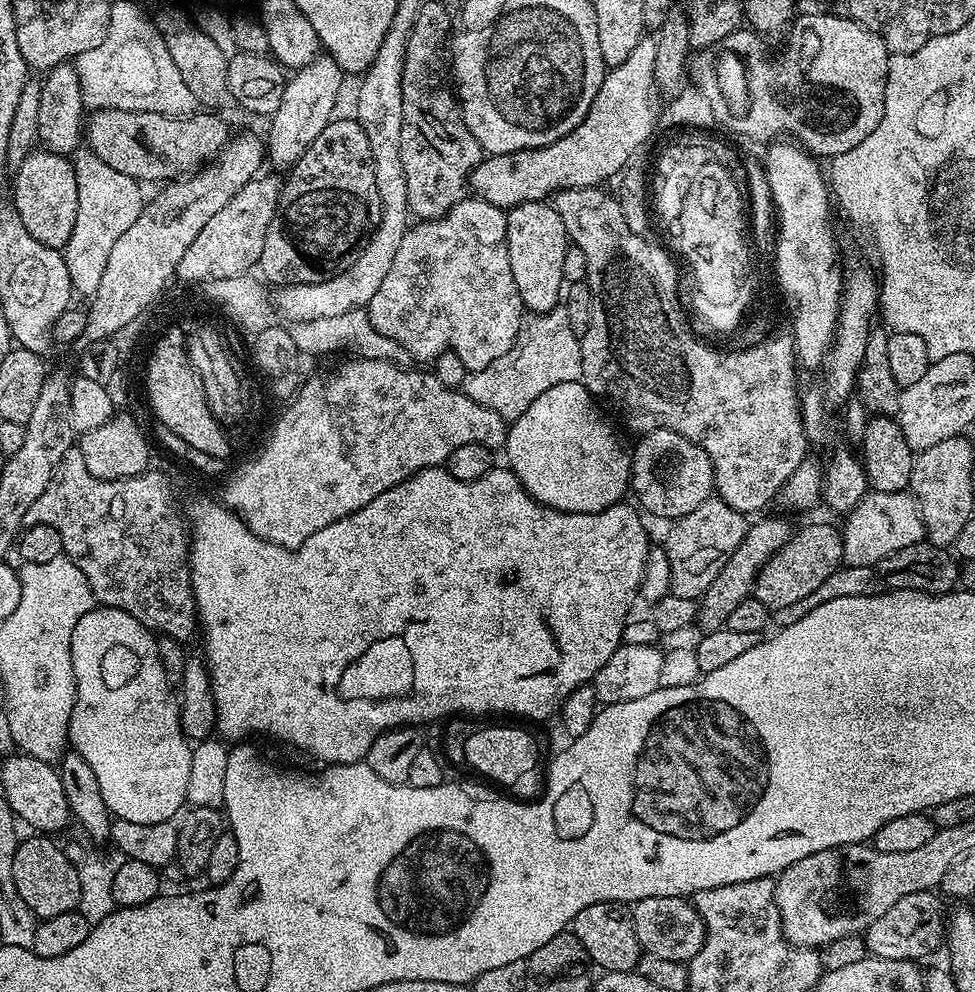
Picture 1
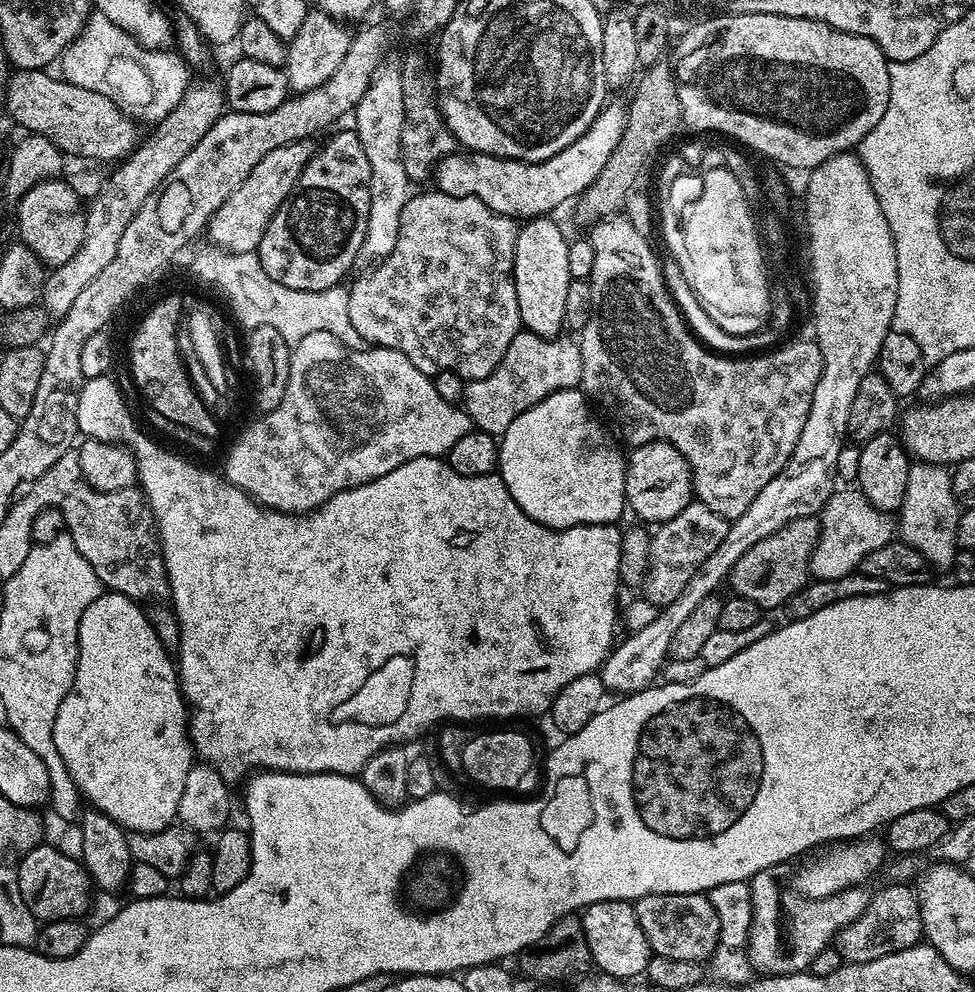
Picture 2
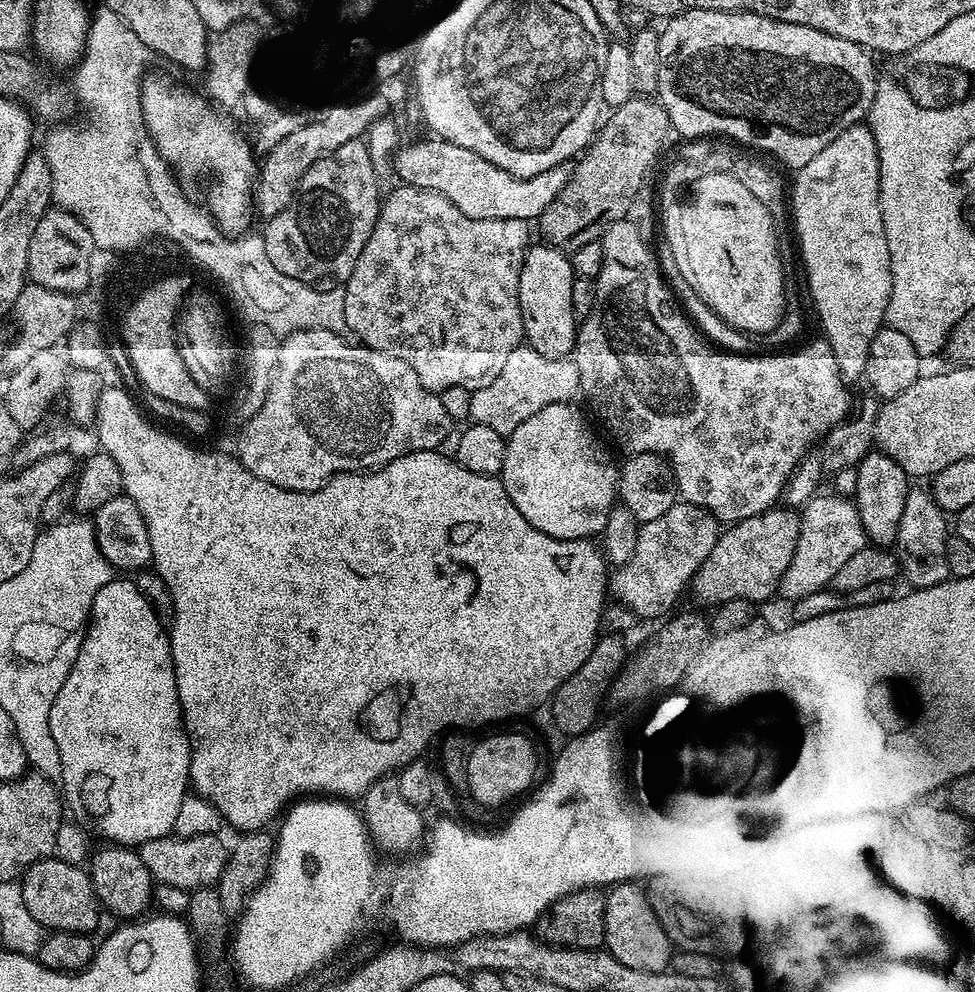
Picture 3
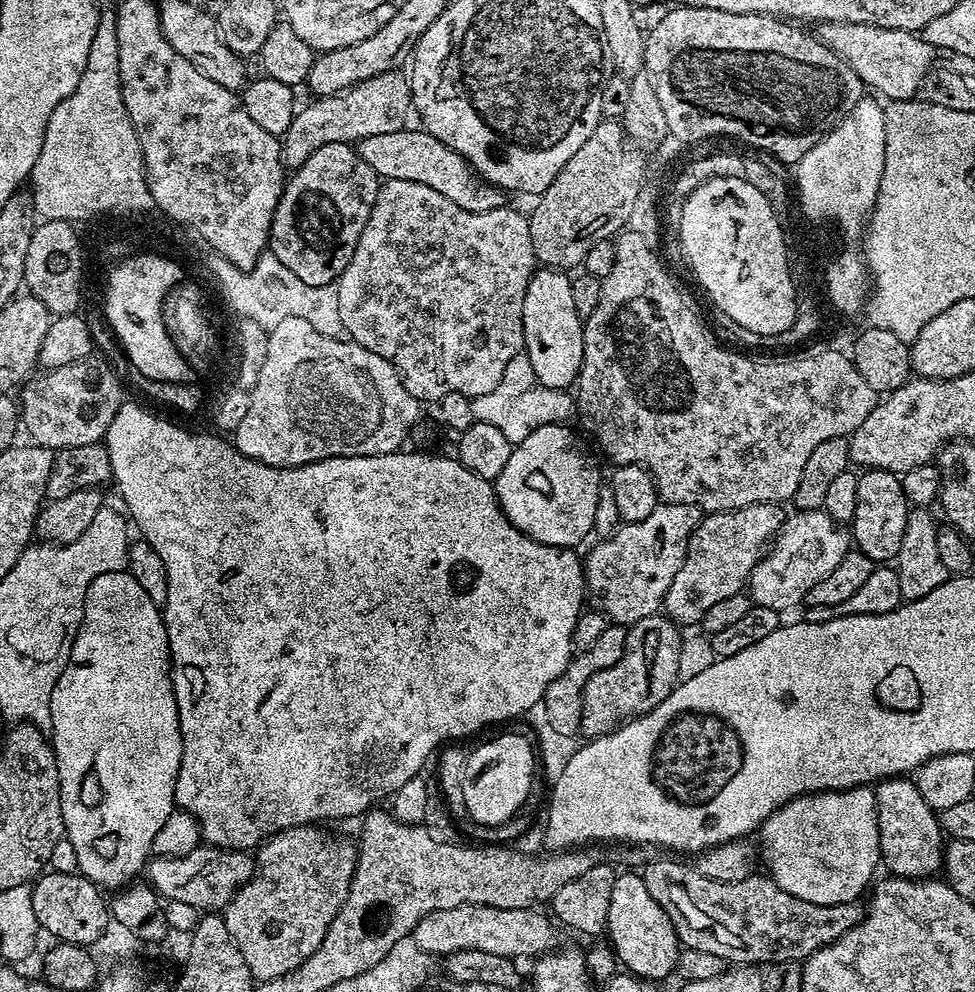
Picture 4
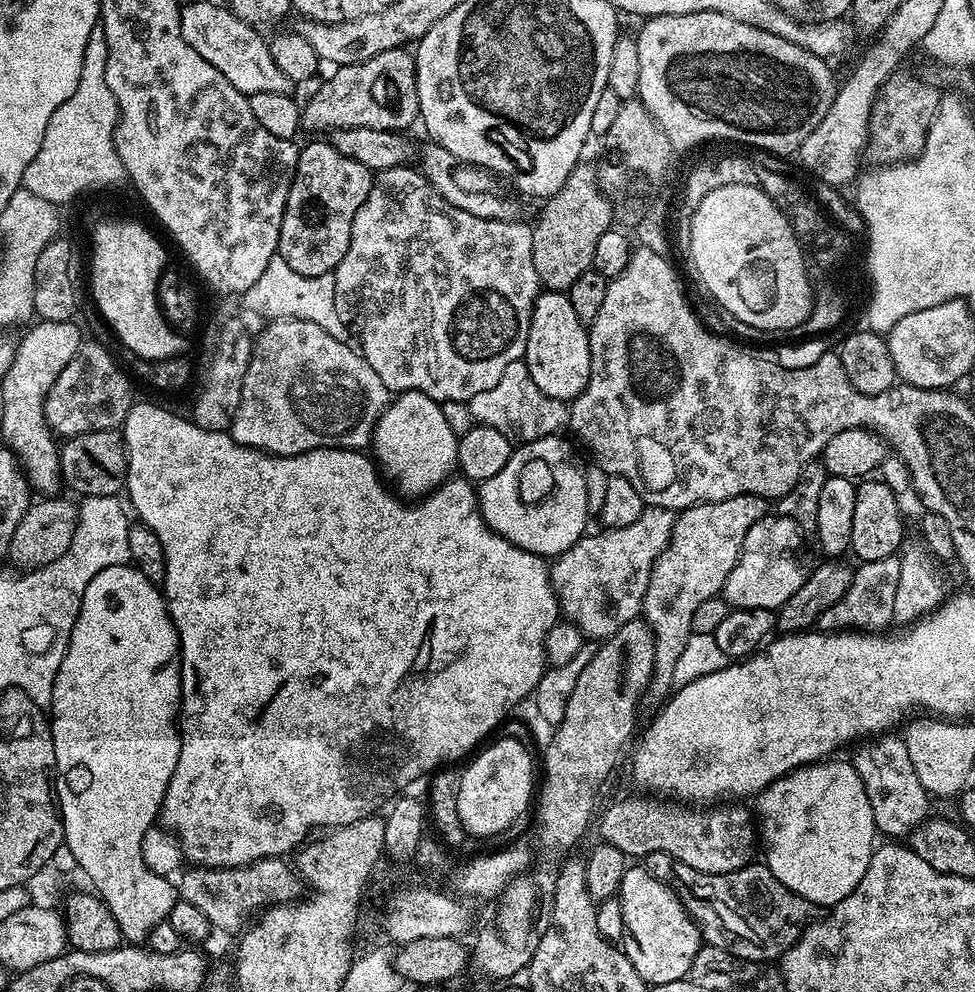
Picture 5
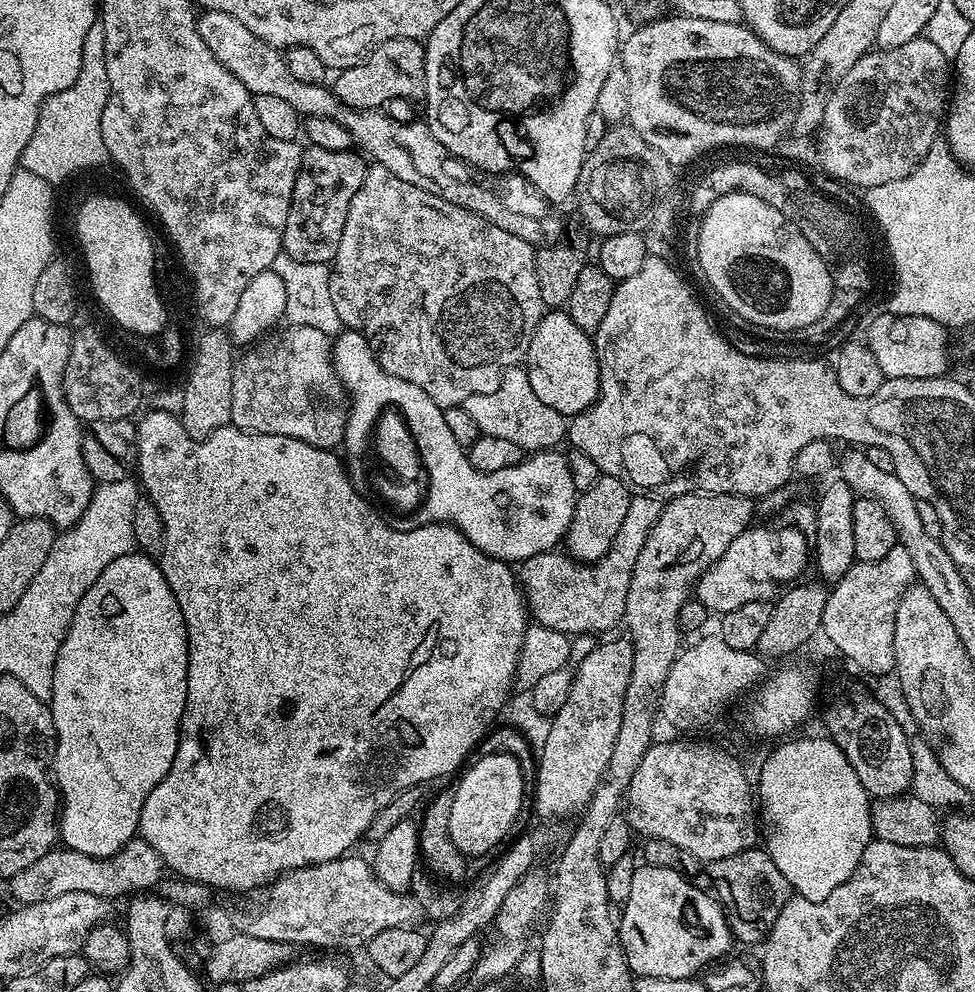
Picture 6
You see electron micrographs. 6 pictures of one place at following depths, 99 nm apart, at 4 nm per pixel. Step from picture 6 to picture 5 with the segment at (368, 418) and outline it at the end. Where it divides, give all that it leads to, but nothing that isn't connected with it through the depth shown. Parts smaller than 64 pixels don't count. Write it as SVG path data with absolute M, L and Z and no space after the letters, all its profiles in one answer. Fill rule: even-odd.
M401 392L378 418L370 452L385 477L404 476L404 484L412 484L412 498L423 498L457 471L457 439L437 401L421 392ZM538 438L521 443L502 470L498 470L494 478L486 478L479 485L478 499L482 518L499 536L514 542L514 546L522 550L545 558L555 558L570 550L574 542L586 535L587 528L584 527L590 523L584 468L576 461L575 450L564 438Z

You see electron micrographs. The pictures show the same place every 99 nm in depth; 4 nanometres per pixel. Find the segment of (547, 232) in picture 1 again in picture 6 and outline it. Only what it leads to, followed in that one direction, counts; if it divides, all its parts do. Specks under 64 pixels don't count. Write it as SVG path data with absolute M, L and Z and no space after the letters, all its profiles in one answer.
M548 310L541 316L534 338L530 338L526 367L534 394L565 418L585 412L600 393L600 367L596 361L593 337L574 326L567 311Z

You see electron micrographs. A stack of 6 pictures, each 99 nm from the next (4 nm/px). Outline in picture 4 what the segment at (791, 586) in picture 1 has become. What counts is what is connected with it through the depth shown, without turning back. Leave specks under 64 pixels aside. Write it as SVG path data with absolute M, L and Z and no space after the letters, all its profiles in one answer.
M755 504L729 512L707 513L692 531L682 570L674 574L674 582L670 582L670 590L666 590L662 608L668 619L678 626L699 625L702 614L706 614L710 606L722 602L722 598L744 592L754 566L784 524L786 512L782 509L780 504Z

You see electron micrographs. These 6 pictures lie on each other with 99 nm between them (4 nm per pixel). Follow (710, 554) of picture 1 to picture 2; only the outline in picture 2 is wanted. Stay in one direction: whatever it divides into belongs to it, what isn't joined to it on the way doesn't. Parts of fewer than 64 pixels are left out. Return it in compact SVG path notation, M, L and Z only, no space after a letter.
M693 502L682 510L682 514L674 514L665 524L659 525L652 532L652 545L650 546L650 574L644 577L642 585L643 599L654 602L657 606L663 606L674 602L678 594L686 587L686 582L694 574L696 567L714 550L722 538L726 538L729 521L724 520L710 506Z

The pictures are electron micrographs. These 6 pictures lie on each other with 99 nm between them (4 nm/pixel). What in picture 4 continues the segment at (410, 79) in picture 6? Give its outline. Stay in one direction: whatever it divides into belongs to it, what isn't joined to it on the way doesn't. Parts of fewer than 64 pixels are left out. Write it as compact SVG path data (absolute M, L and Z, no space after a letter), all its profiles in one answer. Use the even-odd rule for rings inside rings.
M400 70L374 74L353 88L321 96L299 109L296 117L290 122L290 130L282 137L284 162L289 169L295 170L314 154L321 146L330 146L330 142L342 142L355 145L370 134L394 134L403 132L409 123L408 112L413 111L412 85L409 77ZM408 120L408 121L407 121Z

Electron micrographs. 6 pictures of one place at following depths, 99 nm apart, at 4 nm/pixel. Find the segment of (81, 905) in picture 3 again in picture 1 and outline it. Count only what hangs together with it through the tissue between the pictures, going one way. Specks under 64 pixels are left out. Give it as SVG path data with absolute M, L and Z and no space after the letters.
M28 834L16 845L14 854L14 886L18 886L18 894L22 894L22 902L30 906L30 910L40 920L54 918L54 914L66 914L77 911L79 902L79 870L71 864L63 847L55 844L48 834Z

